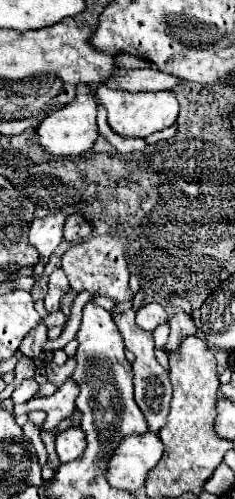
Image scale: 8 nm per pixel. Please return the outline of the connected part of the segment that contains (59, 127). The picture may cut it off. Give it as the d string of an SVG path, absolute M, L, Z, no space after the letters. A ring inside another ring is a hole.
M86 84L76 86L76 98L70 102L70 106L64 106L52 112L48 118L44 118L44 122L40 122L40 126L36 128L36 134L42 150L52 156L70 156L70 154L82 154L90 150L98 136L96 100L92 96L92 90Z

